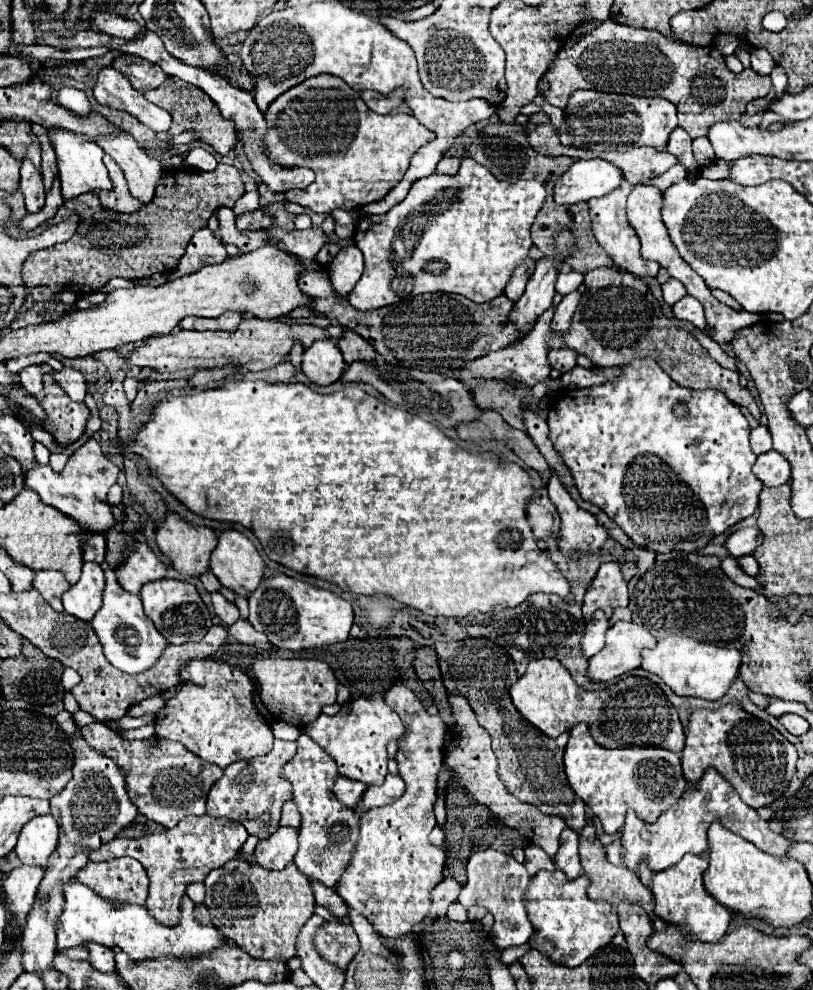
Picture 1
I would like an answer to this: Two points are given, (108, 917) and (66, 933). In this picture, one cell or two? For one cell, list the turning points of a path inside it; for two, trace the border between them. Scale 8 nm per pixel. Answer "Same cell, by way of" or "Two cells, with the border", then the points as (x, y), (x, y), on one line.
Same cell, by way of (81, 916)

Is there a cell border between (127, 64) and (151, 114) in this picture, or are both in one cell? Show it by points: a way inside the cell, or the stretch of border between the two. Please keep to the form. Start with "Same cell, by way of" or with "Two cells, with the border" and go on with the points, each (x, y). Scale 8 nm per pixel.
Two cells, with the border (112, 65), (129, 79), (135, 89), (145, 94)

